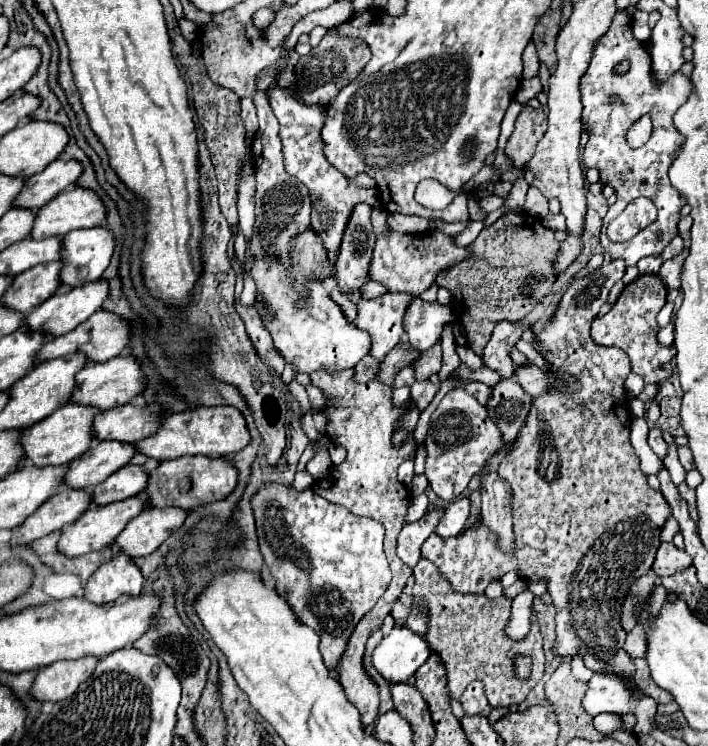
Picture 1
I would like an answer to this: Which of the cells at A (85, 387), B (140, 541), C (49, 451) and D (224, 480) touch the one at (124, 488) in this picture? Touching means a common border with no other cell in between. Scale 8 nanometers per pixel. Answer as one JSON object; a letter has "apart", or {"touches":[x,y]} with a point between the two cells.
{"A":"apart","B":"apart","C":"apart","D":{"touches":[148,479]}}

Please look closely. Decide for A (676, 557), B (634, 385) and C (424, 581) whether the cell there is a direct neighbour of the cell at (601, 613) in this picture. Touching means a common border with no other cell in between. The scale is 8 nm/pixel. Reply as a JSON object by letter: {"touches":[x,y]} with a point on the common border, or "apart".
{"A":{"touches":[655,554]},"B":{"touches":[624,385]},"C":{"touches":[448,582]}}

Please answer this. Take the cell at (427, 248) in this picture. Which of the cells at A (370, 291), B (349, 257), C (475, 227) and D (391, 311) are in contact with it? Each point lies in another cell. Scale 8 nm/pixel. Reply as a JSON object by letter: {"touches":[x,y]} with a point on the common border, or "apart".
{"A":{"touches":[379,282]},"B":{"touches":[371,257]},"C":{"touches":[457,245]},"D":{"touches":[401,291]}}

